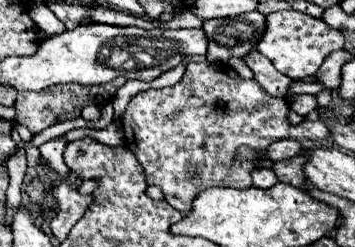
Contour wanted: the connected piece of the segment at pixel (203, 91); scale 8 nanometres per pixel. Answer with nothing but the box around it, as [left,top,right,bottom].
[120,62,328,214]

